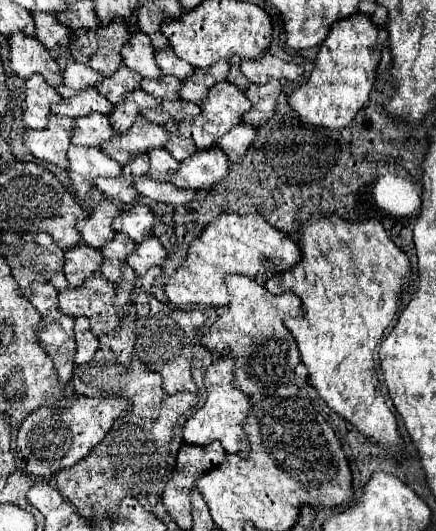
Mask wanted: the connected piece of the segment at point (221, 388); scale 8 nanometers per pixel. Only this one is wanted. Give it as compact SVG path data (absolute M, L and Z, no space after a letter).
M218 358L204 370L204 386L206 386L206 402L186 420L182 434L188 444L206 446L214 440L222 442L222 448L228 454L242 452L242 456L248 454L248 438L242 430L242 422L246 420L246 414L250 410L250 400L246 394L242 394L234 386L234 364L230 358Z

